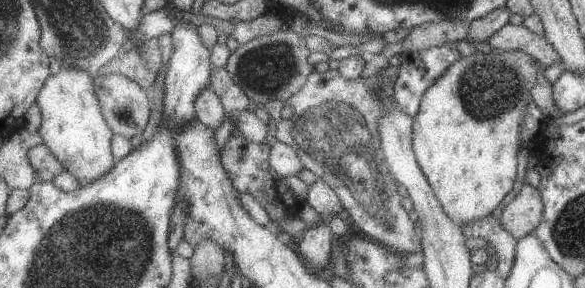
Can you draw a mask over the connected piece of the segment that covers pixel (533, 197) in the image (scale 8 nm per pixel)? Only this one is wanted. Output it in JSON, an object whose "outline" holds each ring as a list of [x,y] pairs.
{"outline":[[[525,182],[498,216],[503,227],[518,240],[534,231],[543,219],[543,212],[544,203],[540,191]]]}

